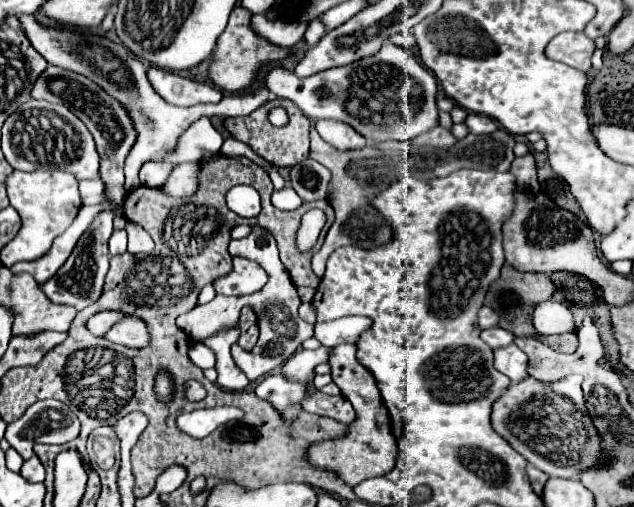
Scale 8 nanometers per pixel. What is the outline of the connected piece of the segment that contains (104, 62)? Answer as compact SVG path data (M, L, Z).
M21 16L19 20L25 28L27 38L35 46L35 50L49 64L55 64L55 66L61 66L65 70L71 70L71 72L77 72L77 74L91 78L95 84L99 84L103 90L107 90L111 96L115 96L127 108L129 116L135 122L139 138L135 142L135 148L131 148L131 152L125 160L125 190L137 188L137 184L139 184L137 172L145 160L161 160L167 152L171 152L175 148L177 138L201 116L207 116L207 118L247 116L269 100L269 90L261 88L253 94L239 94L239 96L227 94L219 104L197 104L197 106L189 106L189 108L171 106L153 90L151 82L147 80L145 62L133 58L133 54L127 52L127 48L123 48L123 44L115 44L107 38L87 34L87 32L45 28L45 26L37 24L33 16Z

